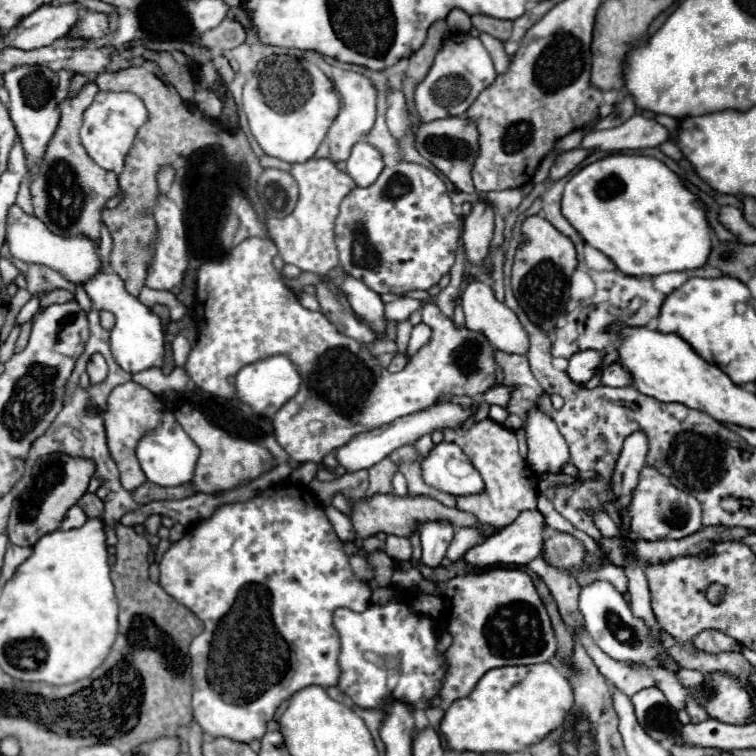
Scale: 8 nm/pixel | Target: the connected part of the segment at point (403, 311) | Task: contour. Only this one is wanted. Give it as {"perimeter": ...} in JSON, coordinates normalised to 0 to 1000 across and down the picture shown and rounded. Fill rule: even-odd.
{"perimeter":[[[508,389],[504,390],[504,396],[508,399],[508,415],[512,425],[532,426],[556,407],[556,397],[540,394],[537,390]]]}

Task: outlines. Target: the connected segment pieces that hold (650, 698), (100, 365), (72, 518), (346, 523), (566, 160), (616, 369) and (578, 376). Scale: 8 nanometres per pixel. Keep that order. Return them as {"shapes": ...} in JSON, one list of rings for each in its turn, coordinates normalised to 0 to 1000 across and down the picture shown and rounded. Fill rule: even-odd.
{"shapes":[[[[868,907],[852,910],[836,921],[836,931],[841,937],[841,947],[847,960],[870,981],[886,979],[894,974],[894,963],[899,960],[894,950],[894,939],[884,931],[878,915]]],[[[127,471],[122,479],[116,479],[116,497],[119,497],[119,505],[122,508],[132,508],[138,505],[140,495],[143,495],[143,484],[138,479],[135,471]],[[130,474],[130,476],[127,476]]],[[[95,669],[82,690],[82,698],[85,701],[95,701],[95,698],[106,698],[111,690],[116,688],[116,683],[111,680],[111,675],[106,669]]],[[[434,669],[431,677],[434,677],[434,685],[437,685],[437,690],[439,690],[447,712],[450,712],[452,717],[468,717],[468,709],[471,709],[471,706],[468,706],[468,696],[466,696],[463,685],[460,685],[458,680],[447,677],[447,675],[439,672],[439,669]]],[[[762,196],[762,198],[754,198],[754,201],[743,201],[738,209],[735,209],[735,217],[730,217],[728,222],[728,238],[735,241],[741,235],[746,235],[751,228],[757,228],[780,201],[778,198],[770,198],[770,196]]],[[[807,481],[802,487],[796,487],[794,492],[794,508],[799,511],[831,511],[836,503],[831,497],[831,492],[825,492],[825,487],[820,487],[820,481]]],[[[783,463],[762,466],[751,476],[749,495],[759,508],[775,508],[788,495],[791,487],[794,487],[794,471],[788,471],[788,466],[783,466]]]]}

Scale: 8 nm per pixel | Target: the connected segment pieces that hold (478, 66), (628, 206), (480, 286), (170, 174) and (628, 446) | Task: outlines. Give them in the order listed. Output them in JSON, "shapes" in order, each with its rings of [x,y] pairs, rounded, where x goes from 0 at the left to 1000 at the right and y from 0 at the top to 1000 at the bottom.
{"shapes":[[[[601,45],[590,50],[574,77],[574,85],[566,101],[550,116],[548,135],[556,151],[556,159],[571,161],[579,156],[611,153],[619,146],[619,140],[630,132],[630,127],[656,106],[656,101],[659,98],[653,93],[651,77],[632,50],[622,45],[608,45],[608,48]]],[[[807,204],[772,220],[749,241],[743,283],[780,325],[802,336],[820,360],[833,365],[870,365],[894,357],[929,354],[942,328],[931,272],[902,246],[899,235],[878,214],[862,206]]],[[[624,370],[611,392],[611,405],[614,405],[614,415],[616,415],[616,431],[627,439],[640,442],[656,463],[664,463],[672,468],[696,468],[698,466],[698,442],[696,442],[693,431],[688,429],[685,418],[675,407],[669,407],[661,397],[656,397],[656,392],[646,376]]],[[[214,220],[212,225],[209,225],[209,243],[214,246],[214,254],[222,254],[225,249],[228,249],[228,243],[230,243],[230,222],[228,220]]],[[[847,569],[833,574],[817,606],[817,619],[825,630],[825,646],[836,646],[836,640],[841,640],[841,624],[847,622],[847,614],[852,614],[854,601],[857,601],[857,577]]]]}

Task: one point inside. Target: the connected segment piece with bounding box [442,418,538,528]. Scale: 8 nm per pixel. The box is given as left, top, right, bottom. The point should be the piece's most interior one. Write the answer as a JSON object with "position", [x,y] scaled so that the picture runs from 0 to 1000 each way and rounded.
{"position":[675,643]}

